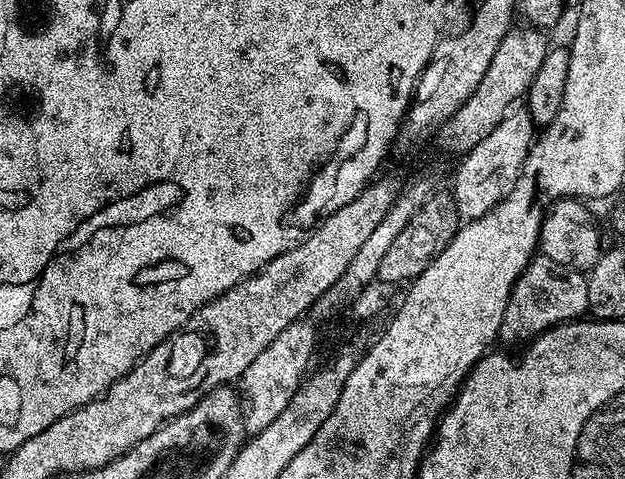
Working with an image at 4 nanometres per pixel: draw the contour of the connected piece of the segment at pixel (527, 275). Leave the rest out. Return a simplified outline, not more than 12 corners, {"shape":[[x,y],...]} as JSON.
{"shape":[[533,256],[499,339],[528,342],[588,312],[585,273]]}

